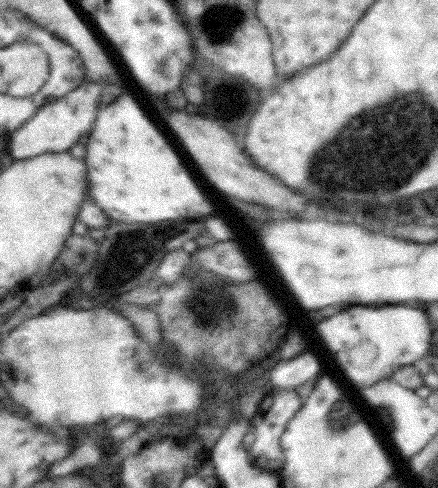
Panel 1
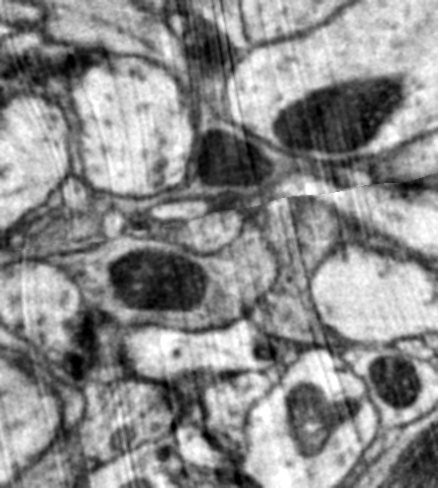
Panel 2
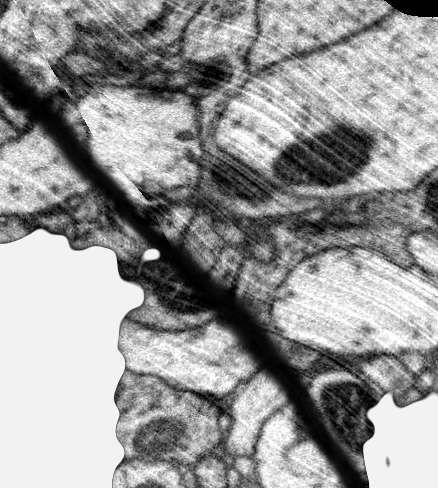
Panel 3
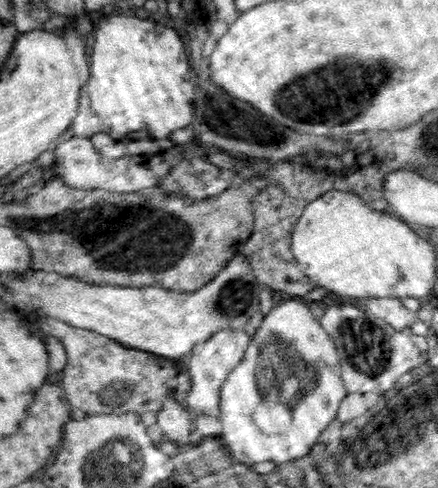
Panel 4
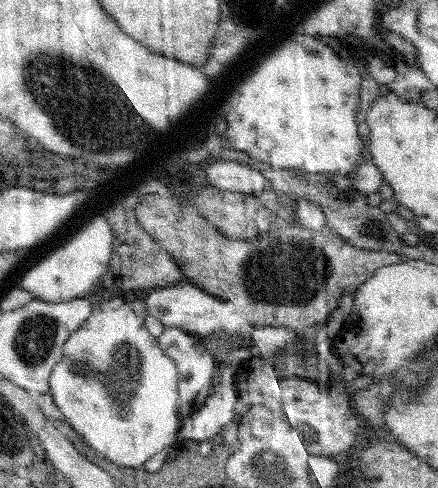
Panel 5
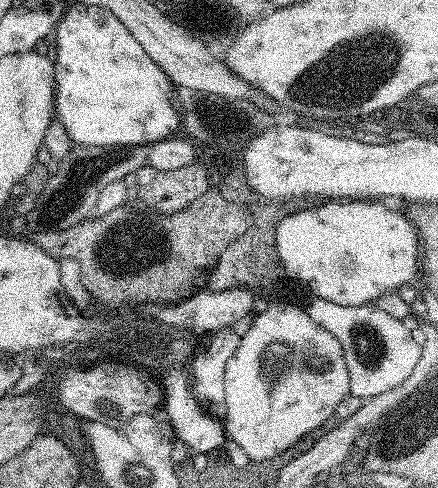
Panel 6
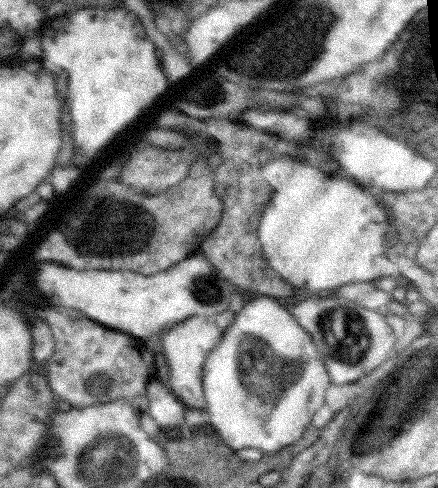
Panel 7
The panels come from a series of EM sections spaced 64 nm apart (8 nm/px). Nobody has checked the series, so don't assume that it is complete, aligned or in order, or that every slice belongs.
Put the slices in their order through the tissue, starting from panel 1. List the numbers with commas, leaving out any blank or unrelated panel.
1, 6, 5, 2, 7, 4, 3

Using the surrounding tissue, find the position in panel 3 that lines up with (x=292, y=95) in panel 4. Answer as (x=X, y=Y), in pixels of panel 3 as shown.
(x=296, y=154)

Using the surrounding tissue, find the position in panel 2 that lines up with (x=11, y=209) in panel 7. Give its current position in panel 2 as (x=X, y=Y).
(x=21, y=221)

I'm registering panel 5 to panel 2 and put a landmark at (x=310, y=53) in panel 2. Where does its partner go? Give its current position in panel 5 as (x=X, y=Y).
(x=140, y=69)

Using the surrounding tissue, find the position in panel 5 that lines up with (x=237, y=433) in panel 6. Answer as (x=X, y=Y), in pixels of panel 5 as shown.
(x=162, y=432)

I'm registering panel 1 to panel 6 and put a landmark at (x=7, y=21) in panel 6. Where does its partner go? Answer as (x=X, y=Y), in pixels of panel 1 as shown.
(x=42, y=119)

